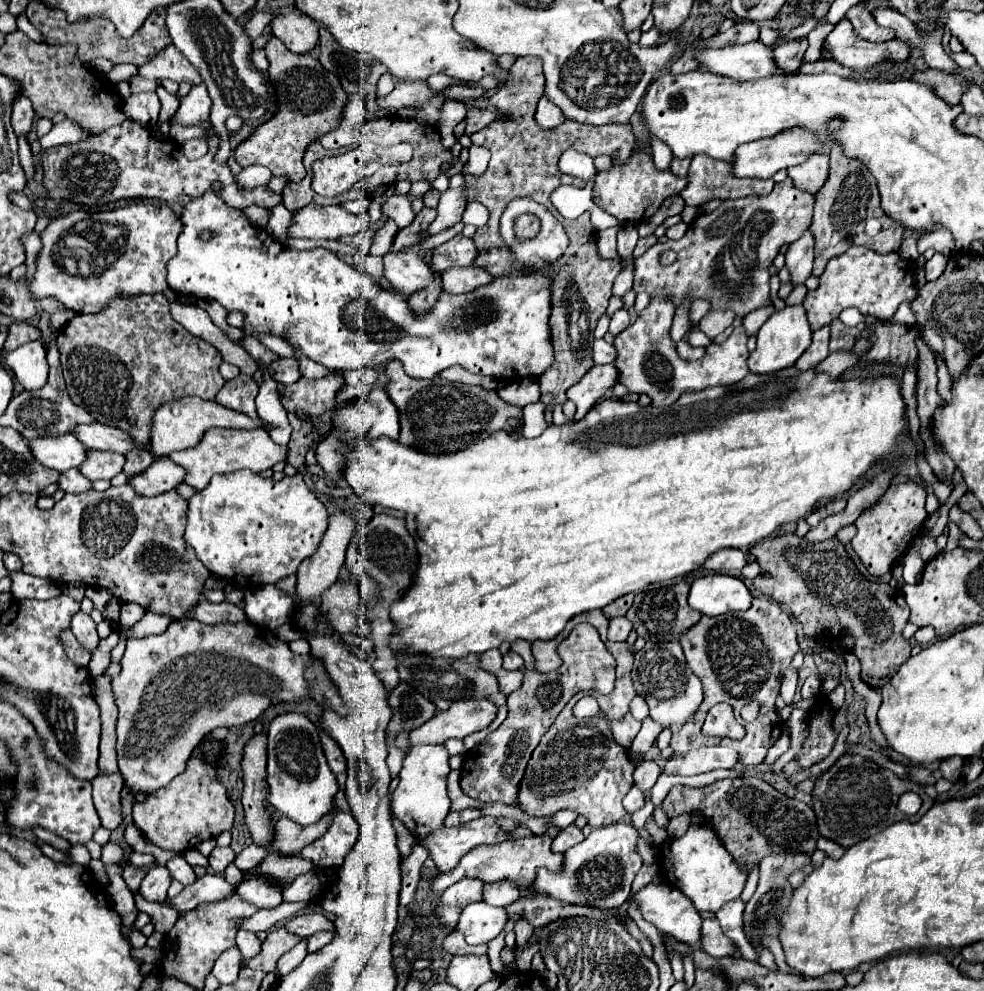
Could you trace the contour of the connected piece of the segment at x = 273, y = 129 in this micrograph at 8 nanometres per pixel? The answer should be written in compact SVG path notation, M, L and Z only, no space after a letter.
M270 35L268 43L264 45L264 53L270 63L266 77L274 89L276 113L266 123L258 125L254 133L236 147L234 157L240 165L264 165L274 177L282 175L288 181L298 181L306 175L302 165L302 153L306 145L312 141L312 137L326 133L328 121L340 121L340 115L348 103L348 93L344 87L340 87L336 75L324 71L316 57L310 53L298 55L288 51L274 35Z

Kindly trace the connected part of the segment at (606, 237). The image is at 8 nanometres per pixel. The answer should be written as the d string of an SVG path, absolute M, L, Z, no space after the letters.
M618 227L604 229L604 231L596 233L596 237L598 237L598 255L602 259L616 259L618 257L618 251L616 251L616 233L618 233Z

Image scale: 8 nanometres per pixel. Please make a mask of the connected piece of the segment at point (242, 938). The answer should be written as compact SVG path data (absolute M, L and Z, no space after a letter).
M240 929L240 931L238 931L236 945L238 945L238 949L242 951L242 959L250 959L250 957L254 957L254 955L260 951L262 941L260 941L254 933Z

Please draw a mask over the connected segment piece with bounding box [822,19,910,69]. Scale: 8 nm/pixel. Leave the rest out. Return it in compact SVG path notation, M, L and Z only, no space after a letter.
M840 19L834 29L826 35L822 43L822 51L830 53L832 61L850 67L850 69L866 69L874 63L882 63L884 59L904 61L910 53L910 47L902 41L886 41L886 43L870 43L856 35L852 23L848 19Z

